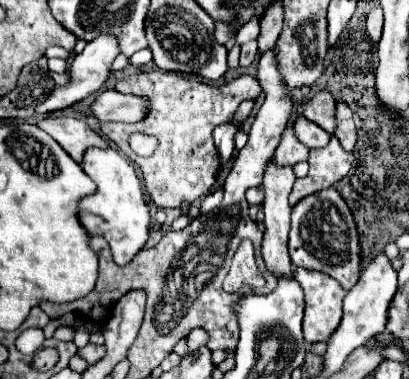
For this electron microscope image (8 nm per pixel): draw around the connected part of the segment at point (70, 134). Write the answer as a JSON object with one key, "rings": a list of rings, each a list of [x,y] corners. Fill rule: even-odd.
{"rings":[[[62,116],[62,118],[44,118],[38,122],[38,126],[48,132],[78,164],[82,164],[82,158],[88,148],[108,148],[110,144],[88,128],[86,122]]]}

